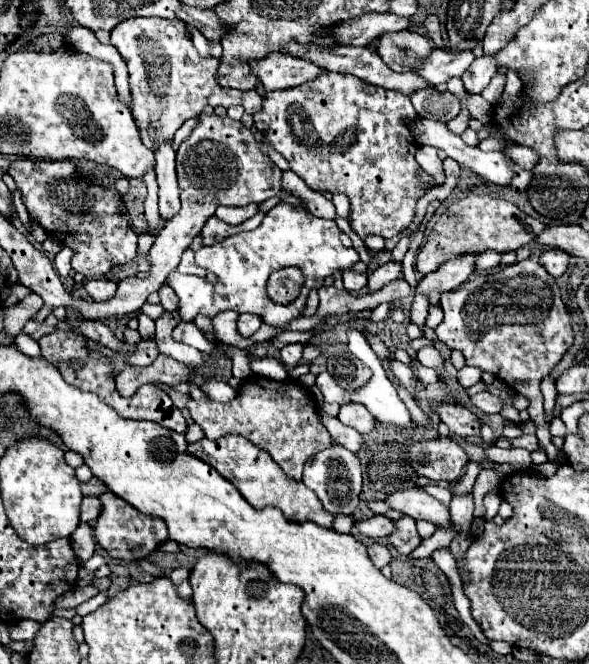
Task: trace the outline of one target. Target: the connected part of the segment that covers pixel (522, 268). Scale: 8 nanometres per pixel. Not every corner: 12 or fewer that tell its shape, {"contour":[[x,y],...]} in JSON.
{"contour":[[537,257],[440,299],[437,337],[529,399],[549,461],[541,379],[573,343]]}

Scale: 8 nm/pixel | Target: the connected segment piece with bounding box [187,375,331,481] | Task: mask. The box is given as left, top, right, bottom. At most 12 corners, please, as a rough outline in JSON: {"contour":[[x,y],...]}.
{"contour":[[243,379],[187,403],[207,439],[237,433],[295,481],[331,445],[299,381]]}

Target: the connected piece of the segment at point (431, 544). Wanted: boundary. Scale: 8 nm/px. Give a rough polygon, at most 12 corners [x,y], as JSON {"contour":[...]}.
{"contour":[[457,527],[437,529],[411,553],[411,557],[431,557],[433,551],[449,547]]}

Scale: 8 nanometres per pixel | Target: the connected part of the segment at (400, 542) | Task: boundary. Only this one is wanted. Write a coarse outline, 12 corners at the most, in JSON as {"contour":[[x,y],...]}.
{"contour":[[407,515],[387,539],[401,555],[421,543],[415,522]]}

